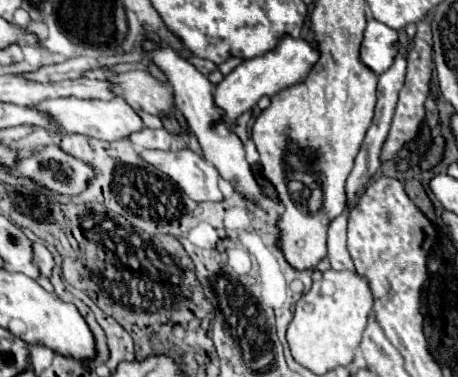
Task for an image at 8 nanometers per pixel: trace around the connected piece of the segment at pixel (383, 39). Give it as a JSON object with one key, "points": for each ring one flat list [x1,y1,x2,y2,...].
{"points":[[374,19,368,21,364,29,364,39,360,47,360,61,372,69,376,75,384,73,398,51,398,33]]}

